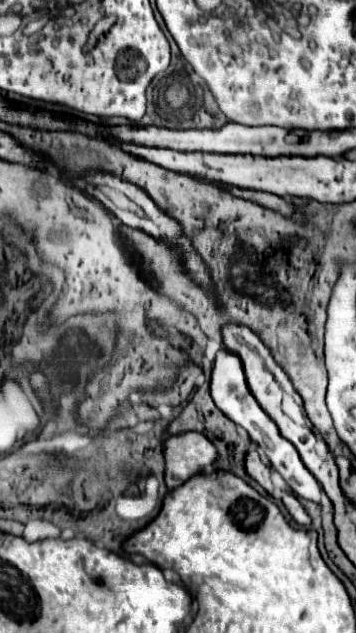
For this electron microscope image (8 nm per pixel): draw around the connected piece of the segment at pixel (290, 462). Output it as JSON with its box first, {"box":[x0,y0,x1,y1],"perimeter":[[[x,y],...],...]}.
{"box":[211,348,321,502],"perimeter":[[[221,348],[217,352],[217,358],[215,358],[215,364],[213,364],[213,376],[211,376],[211,396],[213,396],[215,404],[217,404],[217,408],[227,418],[231,418],[235,424],[243,426],[247,430],[247,434],[251,436],[251,440],[255,440],[261,446],[261,450],[269,458],[271,466],[283,476],[283,480],[289,484],[289,488],[297,496],[307,498],[307,500],[313,500],[313,502],[319,502],[321,500],[321,488],[319,488],[315,476],[305,468],[305,464],[301,462],[295,446],[281,436],[281,432],[275,426],[275,422],[257,404],[257,400],[253,398],[253,394],[249,392],[249,386],[245,382],[245,374],[243,374],[241,360],[237,358],[237,354],[229,352],[227,348]]]}

